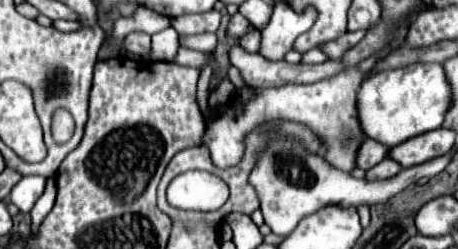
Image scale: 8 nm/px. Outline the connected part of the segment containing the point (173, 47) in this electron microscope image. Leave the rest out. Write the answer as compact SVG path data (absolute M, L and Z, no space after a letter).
M165 28L157 34L153 34L153 52L151 60L173 60L179 48L179 36L173 28Z

